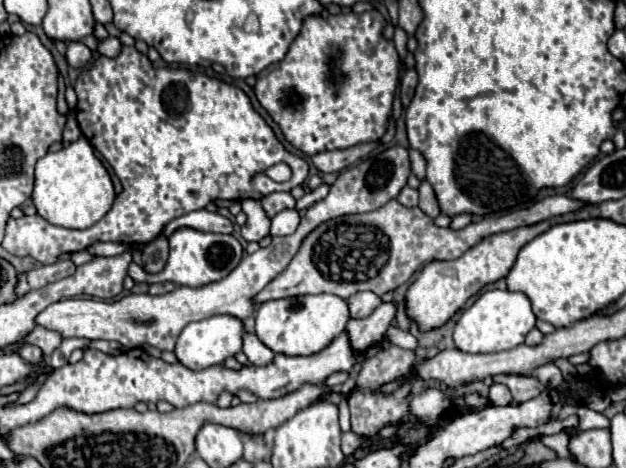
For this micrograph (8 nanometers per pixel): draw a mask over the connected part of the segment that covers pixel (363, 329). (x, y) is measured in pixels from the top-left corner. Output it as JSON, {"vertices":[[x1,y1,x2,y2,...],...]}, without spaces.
{"vertices":[[382,303,370,317,348,321,344,331,348,339,352,339,352,347,356,347,358,355,360,351,368,351,372,343,380,343,380,339,384,339,384,333,394,319,394,311,396,307,392,303]]}

